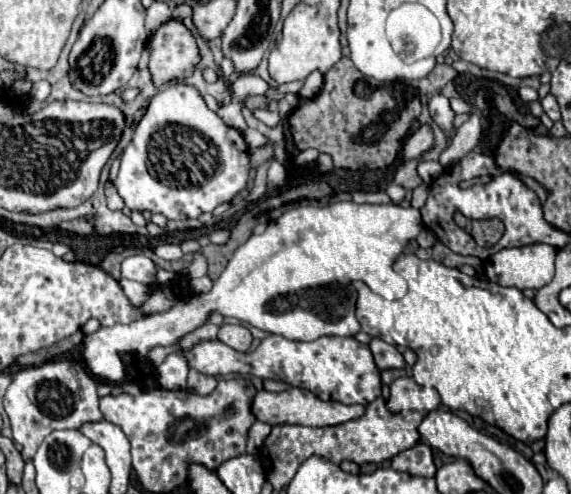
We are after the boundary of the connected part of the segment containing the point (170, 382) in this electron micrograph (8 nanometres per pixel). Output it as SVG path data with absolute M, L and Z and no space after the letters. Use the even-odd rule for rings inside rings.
M171 353L157 368L158 383L165 389L185 389L187 387L189 363L183 353Z

